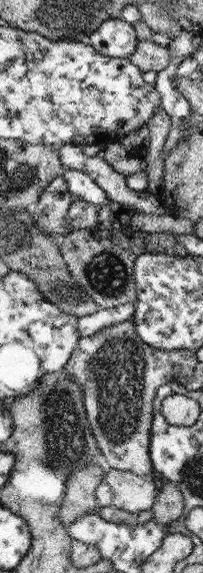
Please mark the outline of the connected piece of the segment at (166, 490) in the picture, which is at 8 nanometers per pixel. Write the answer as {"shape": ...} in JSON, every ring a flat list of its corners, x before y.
{"shape":[[162,481,162,487,158,491,158,499,155,501,154,507,151,509,152,517,159,524,169,526,176,519,182,517,186,502,183,499,183,493,178,486,171,481]]}

